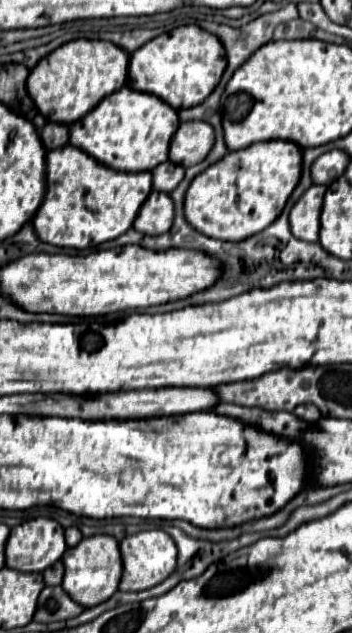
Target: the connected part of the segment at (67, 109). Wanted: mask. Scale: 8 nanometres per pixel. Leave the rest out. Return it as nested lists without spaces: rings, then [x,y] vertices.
[[[76,39],[44,57],[28,77],[26,89],[48,121],[70,125],[86,117],[104,97],[126,85],[130,55],[110,41]]]

